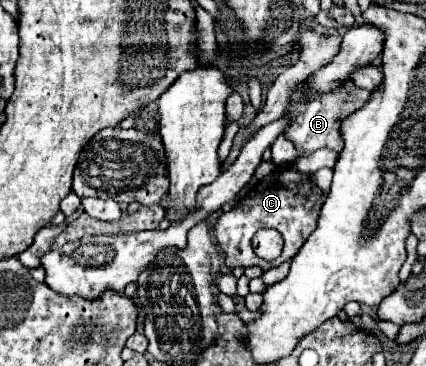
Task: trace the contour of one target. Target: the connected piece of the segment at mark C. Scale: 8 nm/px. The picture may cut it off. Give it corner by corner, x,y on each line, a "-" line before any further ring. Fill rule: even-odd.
294,165
276,167
268,177
258,181
256,187
246,197
242,197
232,211
222,213
218,217
212,231
214,231
216,243
220,245
224,257
226,257
224,259
226,267
228,269
234,269
234,267
246,269
246,267
258,265
262,271
268,271
268,269
278,267
280,263
292,259
300,251
300,247
304,245
308,235
312,235
312,231
316,229
318,213
320,213
324,201
326,201
326,193
320,187
316,187
308,175
302,175
-
264,227
272,227
272,229
280,231
280,235
284,237
282,255
276,257
274,261
264,261
258,255
254,255
254,251
252,251
252,237
256,231
260,231

